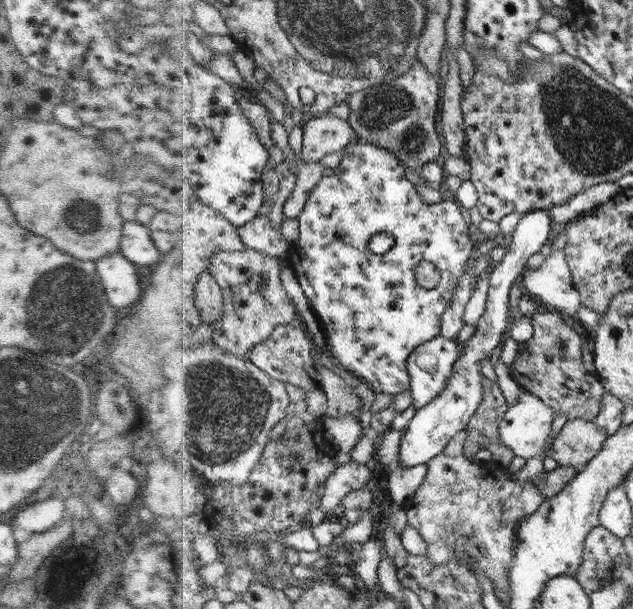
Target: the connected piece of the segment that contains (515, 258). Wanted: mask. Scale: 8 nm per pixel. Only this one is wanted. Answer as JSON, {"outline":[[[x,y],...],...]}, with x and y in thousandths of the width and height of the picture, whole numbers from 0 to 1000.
{"outline":[[[840,343],[836,350],[825,353],[815,371],[815,379],[809,386],[804,412],[769,447],[773,476],[769,478],[766,512],[750,532],[752,544],[733,562],[733,570],[720,588],[714,616],[706,622],[703,637],[670,668],[660,672],[656,685],[646,695],[633,734],[635,765],[657,767],[657,764],[678,759],[744,691],[763,657],[761,591],[773,586],[777,576],[787,570],[787,563],[790,563],[790,557],[803,537],[803,481],[806,481],[812,465],[820,466],[821,455],[831,443],[834,422],[844,415],[861,412],[861,407],[870,401],[875,392],[875,371],[875,361],[872,361],[867,343]]]}

